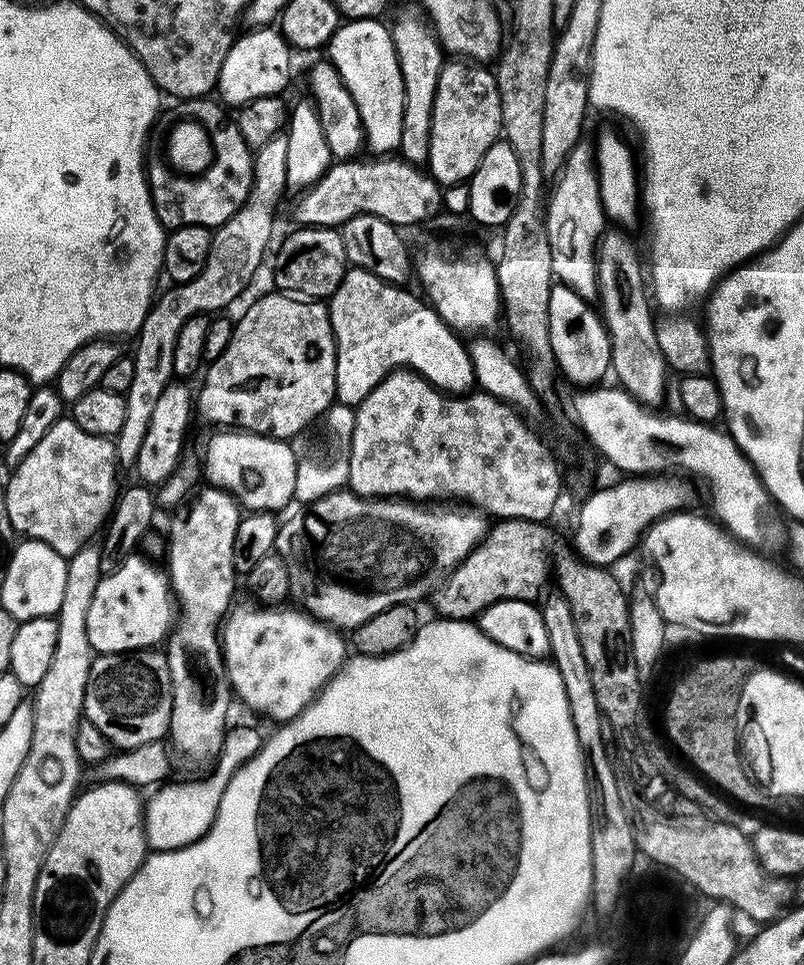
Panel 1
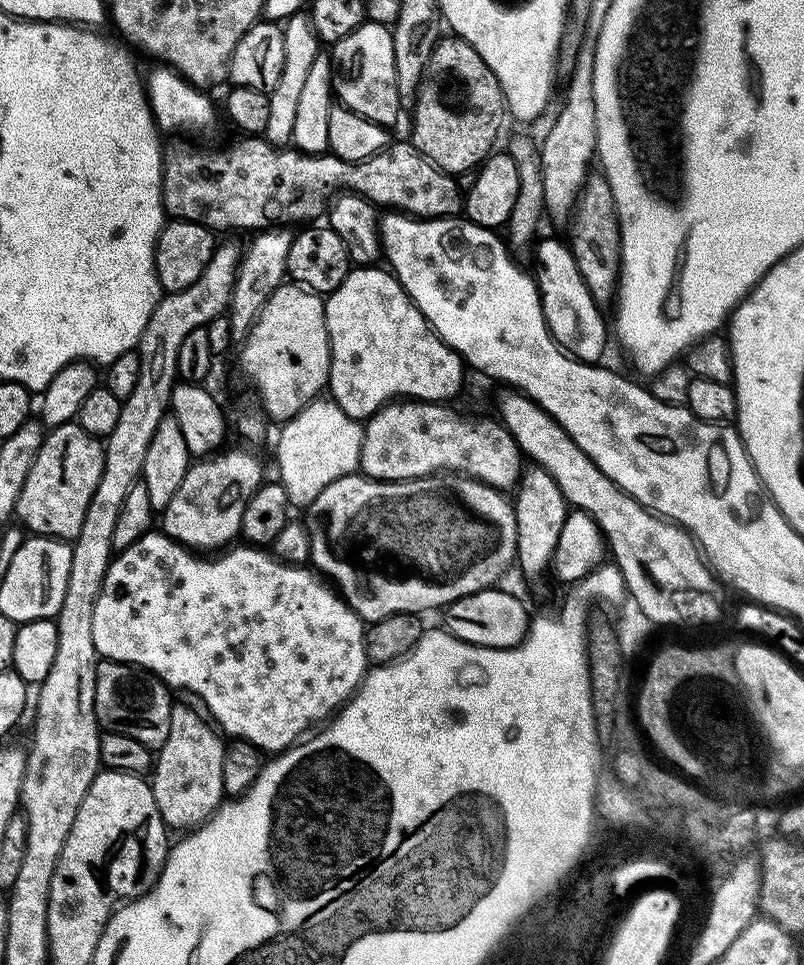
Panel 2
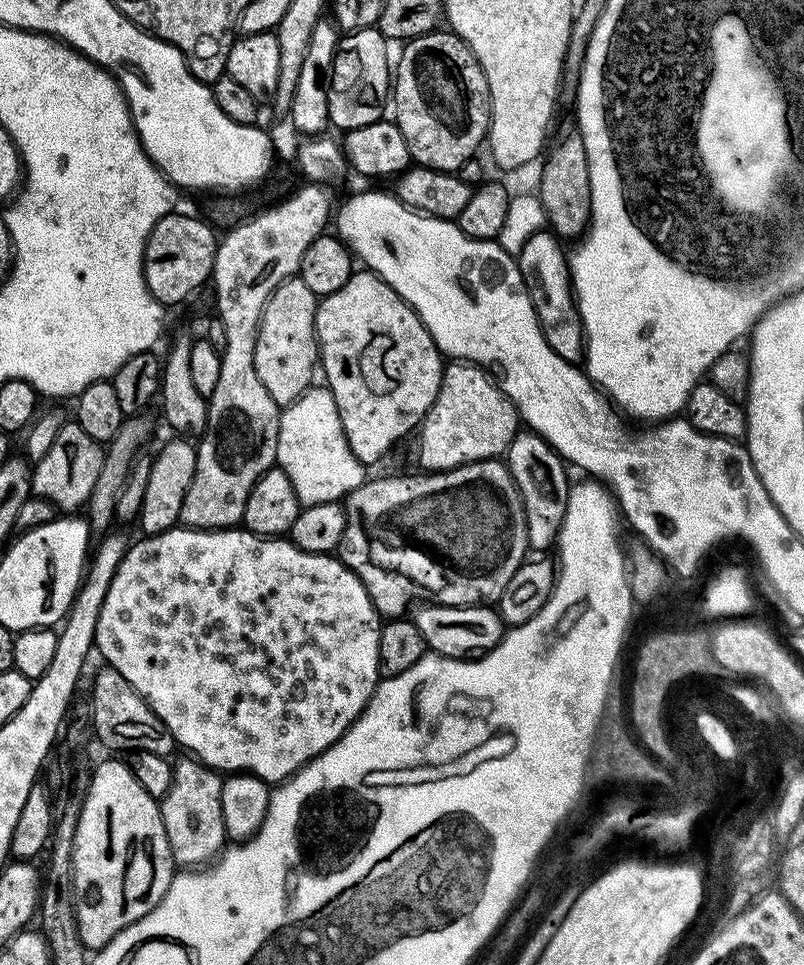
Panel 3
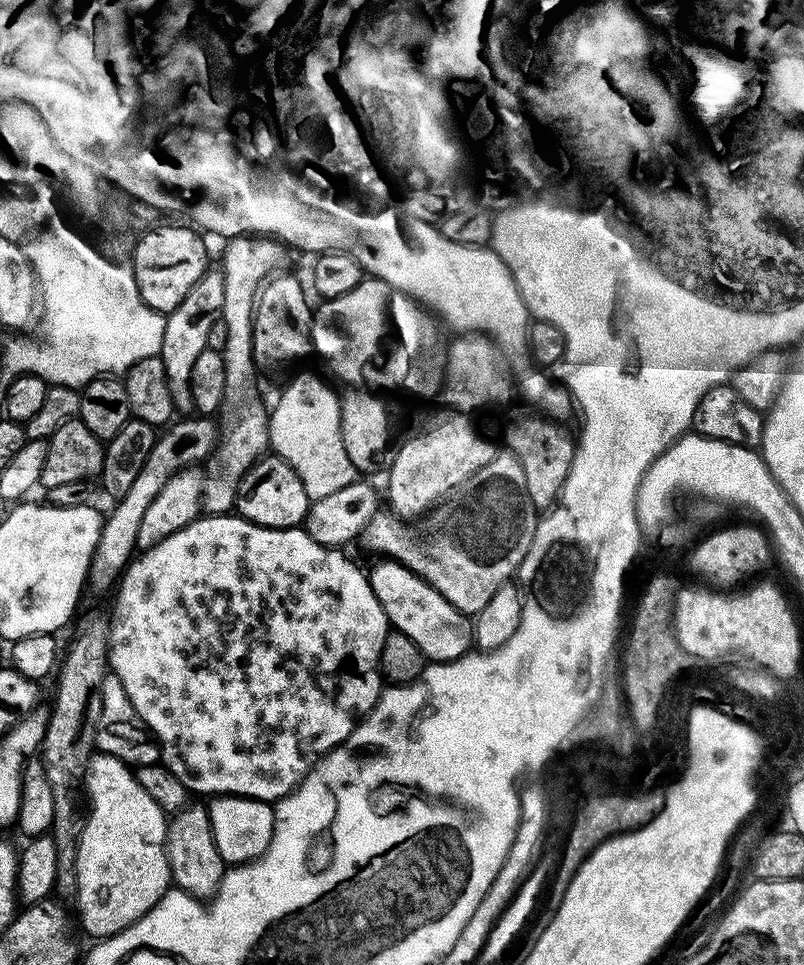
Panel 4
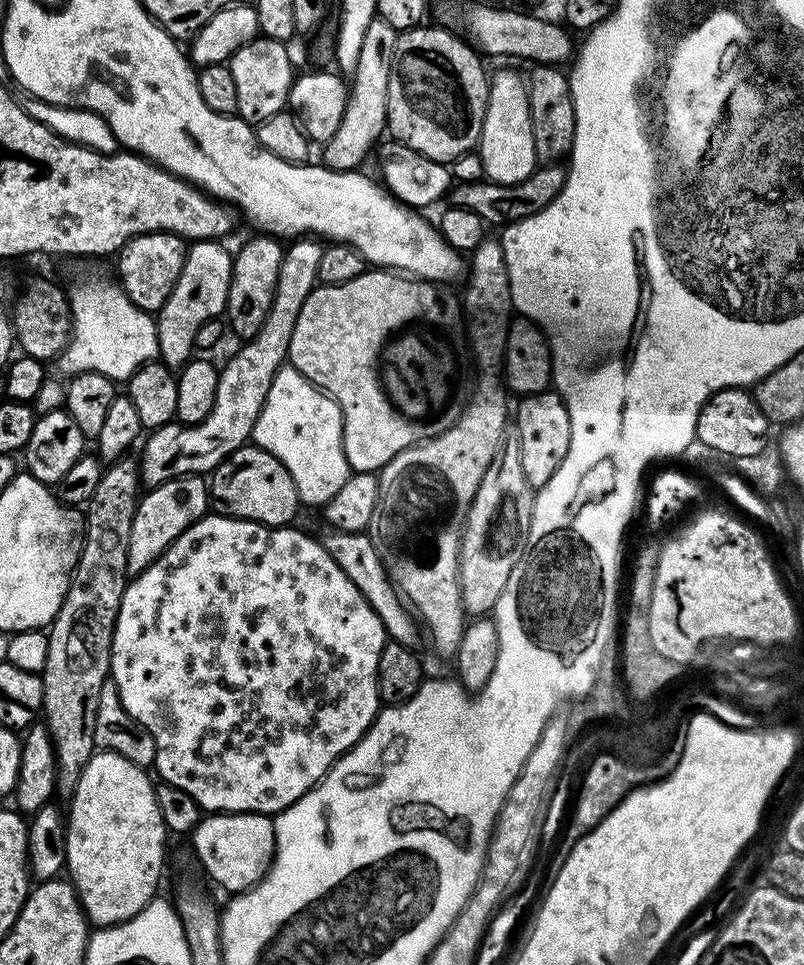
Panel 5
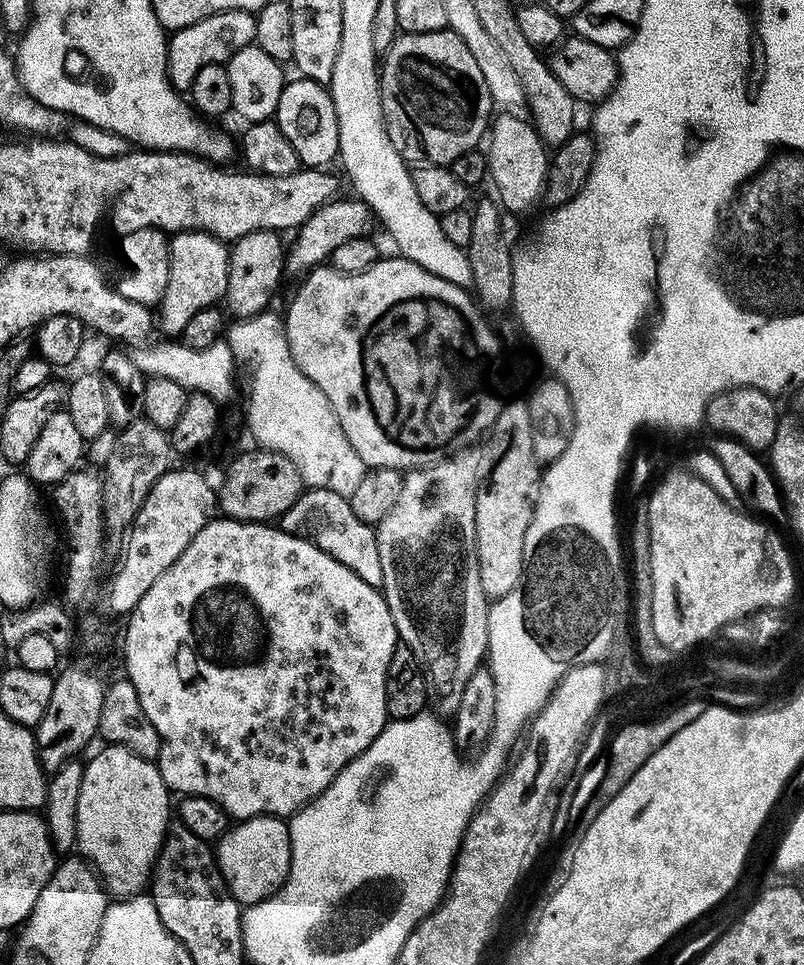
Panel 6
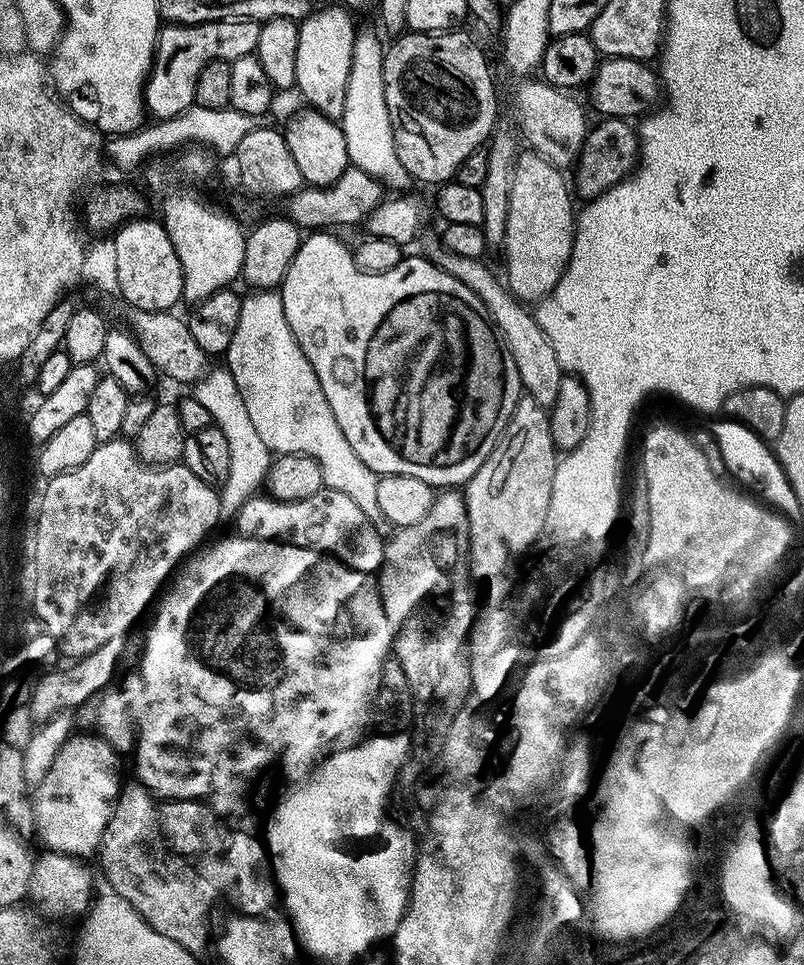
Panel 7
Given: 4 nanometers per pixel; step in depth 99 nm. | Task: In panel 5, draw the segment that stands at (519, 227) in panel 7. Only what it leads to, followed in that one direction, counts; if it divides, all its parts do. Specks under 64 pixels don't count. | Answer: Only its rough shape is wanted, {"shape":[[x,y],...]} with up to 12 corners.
{"shape":[[495,77],[478,145],[493,184],[538,167],[528,89]]}

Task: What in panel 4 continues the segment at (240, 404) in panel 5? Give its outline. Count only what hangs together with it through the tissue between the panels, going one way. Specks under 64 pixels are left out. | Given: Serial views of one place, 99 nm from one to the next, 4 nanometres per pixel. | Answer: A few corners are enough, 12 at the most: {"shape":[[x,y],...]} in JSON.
{"shape":[[180,421],[155,437],[104,516],[86,584],[110,590],[137,551],[146,506],[212,453],[217,425]]}

